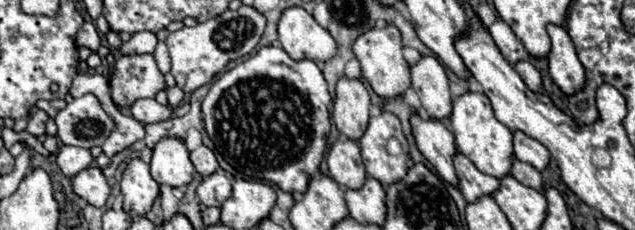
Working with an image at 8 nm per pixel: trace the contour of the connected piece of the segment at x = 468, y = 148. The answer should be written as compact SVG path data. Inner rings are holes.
M467 92L459 98L453 98L453 114L451 114L449 122L453 128L453 136L457 140L457 148L463 156L467 156L481 172L485 172L497 180L509 176L513 160L515 160L513 132L495 118L491 102L485 94Z

